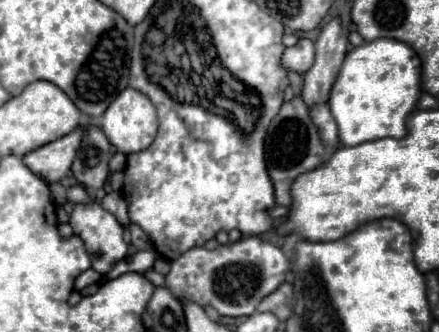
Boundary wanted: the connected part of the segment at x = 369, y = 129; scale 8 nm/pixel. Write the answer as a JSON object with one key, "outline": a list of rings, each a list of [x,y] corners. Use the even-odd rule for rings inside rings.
{"outline":[[[386,37],[350,49],[328,97],[342,145],[360,145],[364,141],[376,141],[376,137],[404,137],[406,117],[416,109],[422,91],[420,73],[420,59],[402,41]]]}

